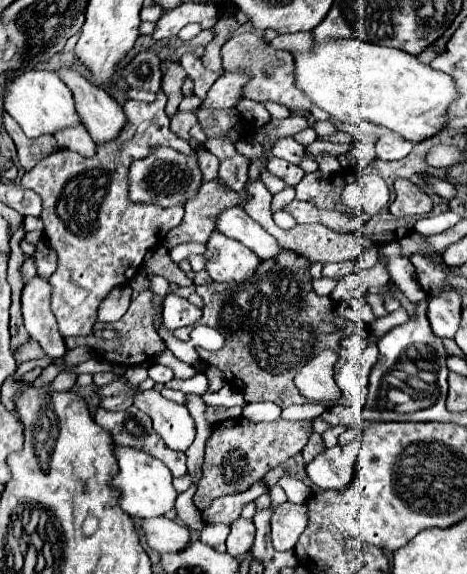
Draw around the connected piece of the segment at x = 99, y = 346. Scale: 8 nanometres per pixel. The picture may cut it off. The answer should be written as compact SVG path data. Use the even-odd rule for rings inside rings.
M142 291L138 293L128 311L124 313L124 317L112 325L106 325L110 329L116 329L120 331L120 341L102 341L102 339L96 339L94 335L88 335L88 337L68 337L64 339L66 341L66 347L68 349L74 349L74 347L88 347L92 349L96 355L116 363L116 365L122 365L122 367L130 367L130 365L142 365L144 361L148 361L153 355L160 353L167 349L162 337L156 333L156 327L154 327L154 319L158 317L158 311L160 311L160 305L154 303L154 293L152 291Z

